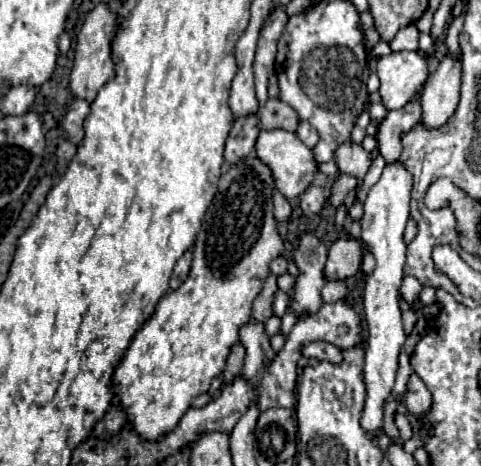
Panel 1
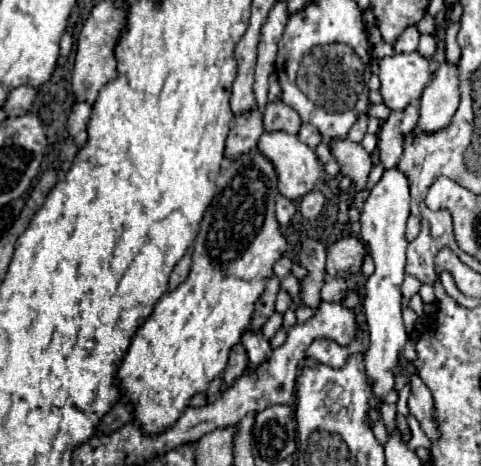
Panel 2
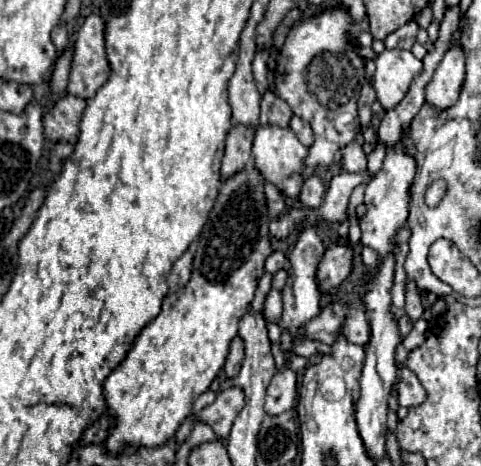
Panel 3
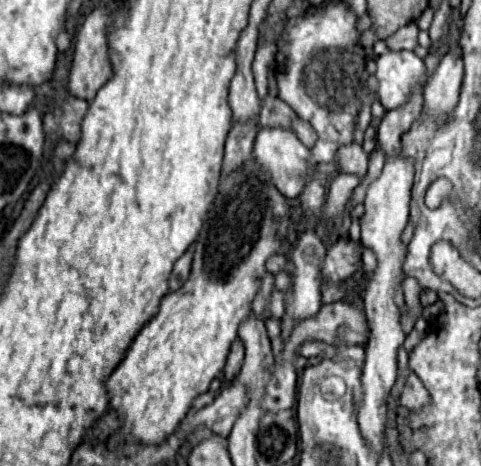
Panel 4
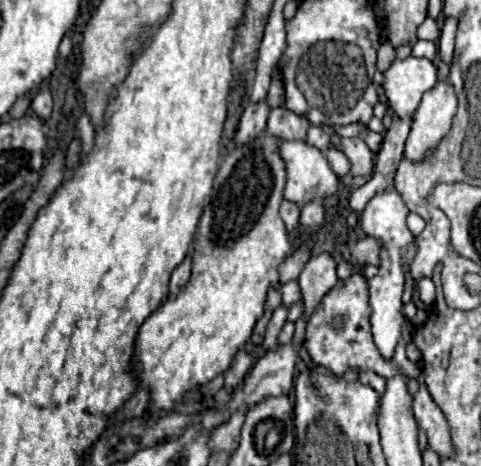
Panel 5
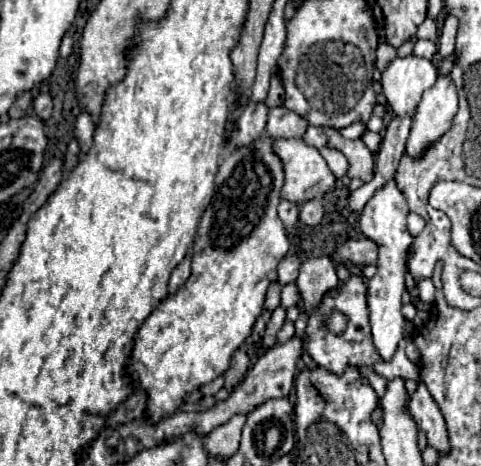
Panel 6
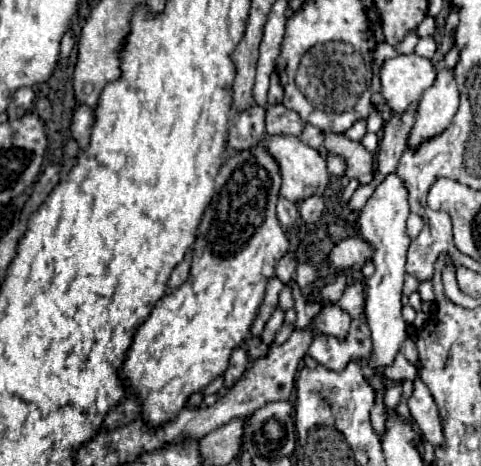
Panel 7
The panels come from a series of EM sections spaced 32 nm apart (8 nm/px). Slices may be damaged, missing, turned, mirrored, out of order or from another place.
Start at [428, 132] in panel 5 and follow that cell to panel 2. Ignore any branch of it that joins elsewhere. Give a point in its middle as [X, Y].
[438, 102]

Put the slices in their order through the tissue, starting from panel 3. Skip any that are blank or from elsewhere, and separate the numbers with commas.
3, 4, 1, 2, 7, 6, 5

